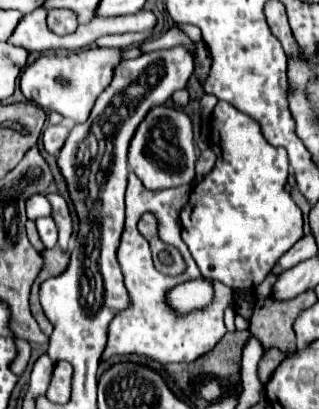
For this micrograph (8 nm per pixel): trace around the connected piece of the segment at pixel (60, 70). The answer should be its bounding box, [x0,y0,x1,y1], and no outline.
[20,48,120,122]

